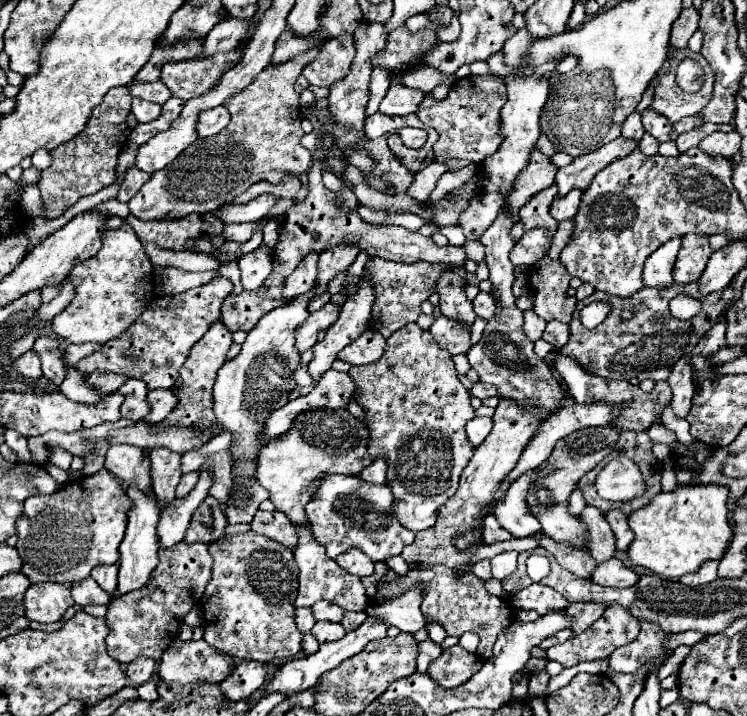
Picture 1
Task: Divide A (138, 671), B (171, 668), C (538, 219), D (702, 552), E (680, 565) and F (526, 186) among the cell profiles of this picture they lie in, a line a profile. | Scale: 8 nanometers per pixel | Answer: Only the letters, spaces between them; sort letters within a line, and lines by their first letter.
A
B
C
D E
F

